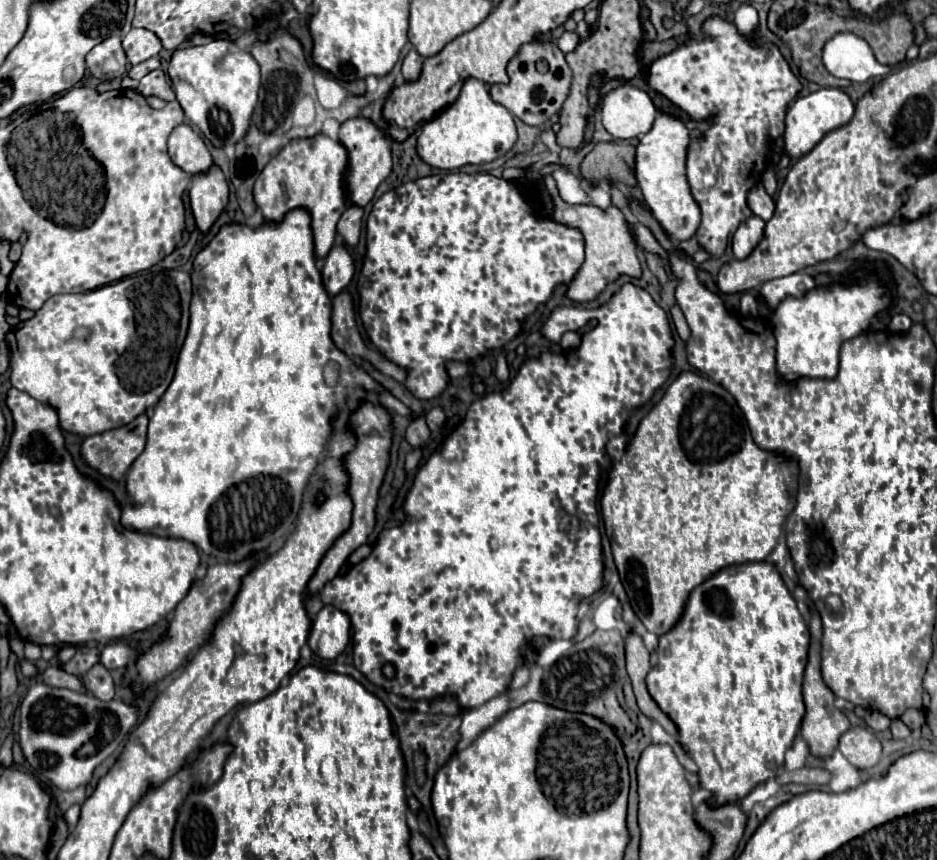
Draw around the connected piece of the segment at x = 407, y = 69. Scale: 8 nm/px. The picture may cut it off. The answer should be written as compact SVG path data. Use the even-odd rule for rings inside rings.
M410 50L402 62L404 80L416 80L416 76L420 76L420 72L422 72L422 62L424 62L424 58L416 50Z

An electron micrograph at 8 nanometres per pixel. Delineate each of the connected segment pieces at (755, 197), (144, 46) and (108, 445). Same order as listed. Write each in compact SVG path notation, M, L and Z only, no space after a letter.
M756 184L756 188L752 188L752 192L748 192L748 208L752 208L752 214L760 216L762 220L770 220L772 218L774 202L766 194L762 184Z
M132 28L124 38L122 46L126 50L130 64L140 64L152 56L158 56L162 50L160 38L146 28Z
M140 414L126 426L88 436L82 444L86 462L100 474L120 480L144 450L146 426L148 414Z

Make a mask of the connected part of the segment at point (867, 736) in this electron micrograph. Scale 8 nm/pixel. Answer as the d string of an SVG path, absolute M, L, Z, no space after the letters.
M856 726L850 728L838 744L838 750L854 764L856 768L872 768L882 758L882 744L870 728Z

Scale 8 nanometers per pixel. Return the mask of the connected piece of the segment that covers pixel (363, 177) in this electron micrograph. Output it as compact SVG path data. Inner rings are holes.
M356 116L352 120L346 120L340 126L340 136L338 140L346 146L348 150L348 170L346 170L346 188L350 192L348 198L348 206L350 204L358 204L358 206L366 206L378 184L382 180L388 178L388 174L392 172L392 152L390 152L390 142L386 138L386 134L370 120L364 116Z

